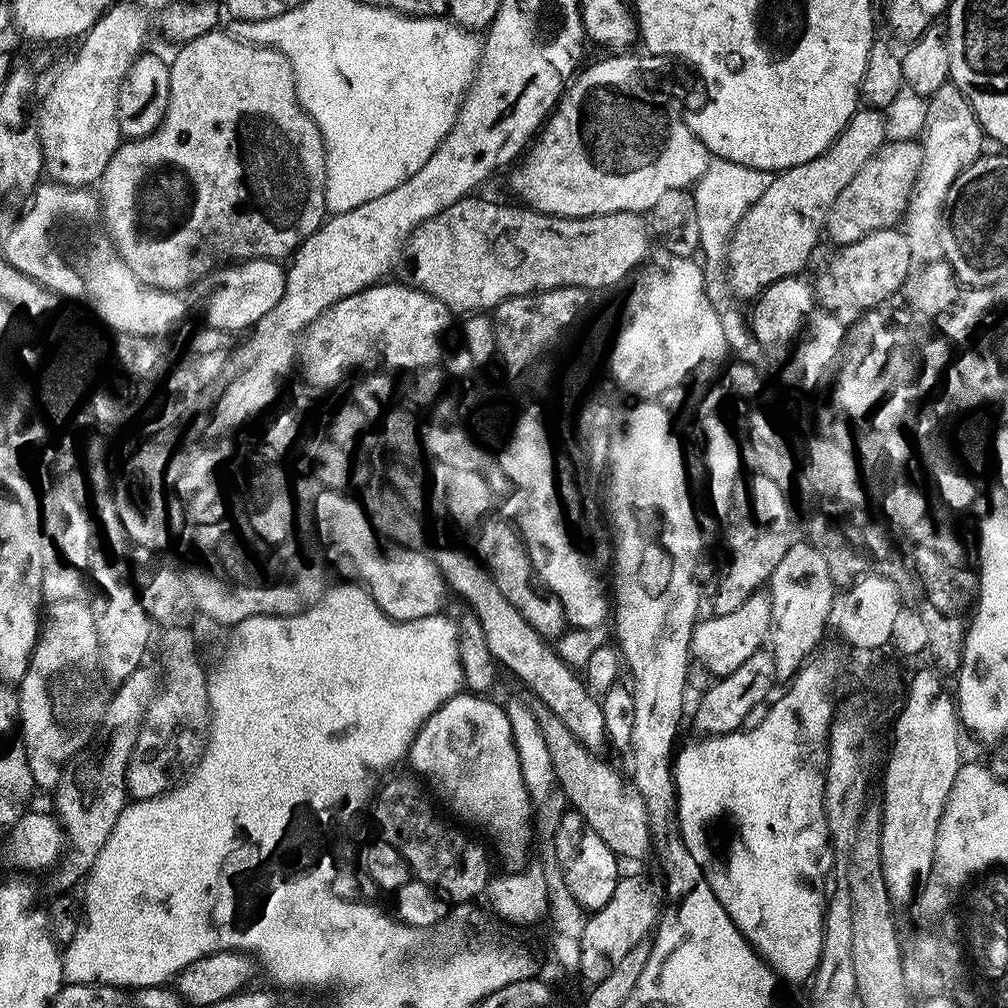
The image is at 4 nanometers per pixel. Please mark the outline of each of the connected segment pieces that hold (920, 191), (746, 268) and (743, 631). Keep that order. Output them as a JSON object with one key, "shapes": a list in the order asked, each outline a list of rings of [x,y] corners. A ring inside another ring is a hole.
{"shapes":[[[[947,82],[936,93],[927,99],[928,109],[924,128],[921,130],[918,143],[921,148],[921,168],[914,182],[913,192],[910,194],[908,209],[902,219],[902,231],[910,249],[910,258],[913,265],[923,266],[941,259],[942,238],[940,231],[944,225],[944,210],[948,202],[948,195],[962,170],[976,161],[976,157],[981,155],[983,144],[986,144],[984,131],[980,128],[978,118],[970,110],[966,98],[959,90]]],[[[860,106],[840,136],[818,158],[775,173],[766,192],[750,206],[729,239],[727,275],[738,301],[755,301],[774,282],[803,273],[820,235],[825,235],[838,194],[885,141],[883,111]]],[[[767,591],[756,592],[742,606],[737,606],[731,614],[709,615],[708,620],[701,619],[692,630],[691,659],[697,664],[706,666],[713,677],[719,678],[738,670],[750,654],[765,647],[770,630],[770,602]]]]}

